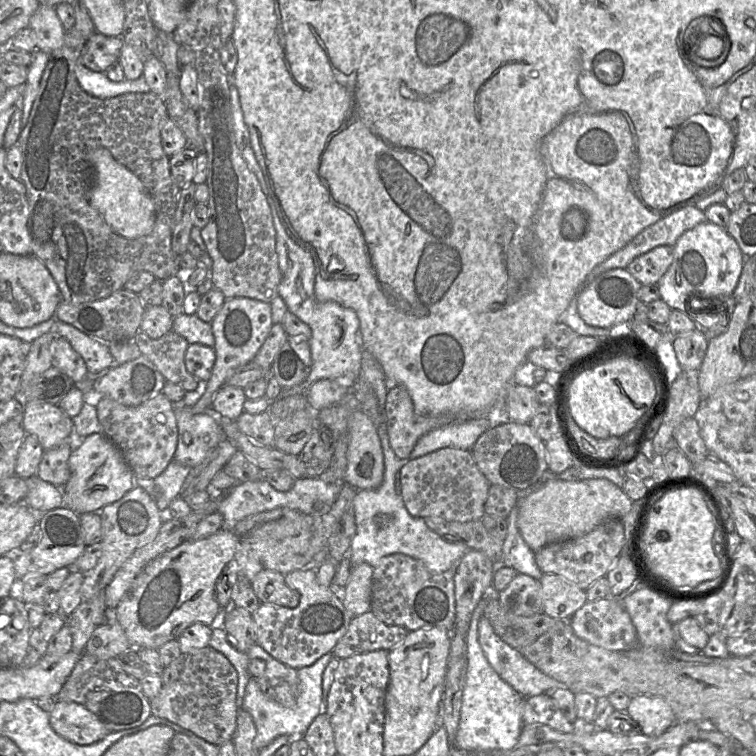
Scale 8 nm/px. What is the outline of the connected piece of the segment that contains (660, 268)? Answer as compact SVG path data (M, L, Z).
M658 246L635 258L626 269L642 285L657 284L673 261L673 246Z

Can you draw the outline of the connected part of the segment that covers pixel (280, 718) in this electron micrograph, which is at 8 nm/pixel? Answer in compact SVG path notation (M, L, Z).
M332 653L322 655L310 666L296 668L299 695L293 707L285 707L265 696L259 689L256 679L250 678L244 692L242 709L246 710L255 725L255 746L261 750L275 738L283 735L291 738L302 737L310 723L320 713L322 701L322 675L325 667L333 657Z

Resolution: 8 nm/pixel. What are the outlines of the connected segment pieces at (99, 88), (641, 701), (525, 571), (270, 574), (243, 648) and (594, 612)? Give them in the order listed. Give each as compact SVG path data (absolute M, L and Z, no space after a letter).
M80 61L75 66L75 75L83 91L101 99L129 92L147 93L150 91L143 76L135 80L124 79L120 82L113 82L106 76L105 72L92 71Z
M652 694L630 696L626 712L645 735L660 735L676 721L676 716L665 699Z
M515 505L507 519L507 535L502 543L501 563L512 567L518 574L539 581L543 573L535 561L535 552L526 544L517 527L518 507Z
M262 570L251 581L251 589L259 603L269 603L293 608L299 603L299 593L284 582L284 575L271 570Z
M233 605L222 609L228 643L239 652L247 652L256 643L255 623L251 613Z
M608 596L593 602L587 601L573 614L569 622L574 633L592 645L614 651L632 650L641 647L635 626L628 612L617 598Z

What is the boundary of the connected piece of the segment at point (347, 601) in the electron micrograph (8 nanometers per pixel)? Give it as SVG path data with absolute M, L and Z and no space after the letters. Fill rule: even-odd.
M360 563L352 567L340 599L345 609L358 616L371 609L371 585L373 567L368 563Z

